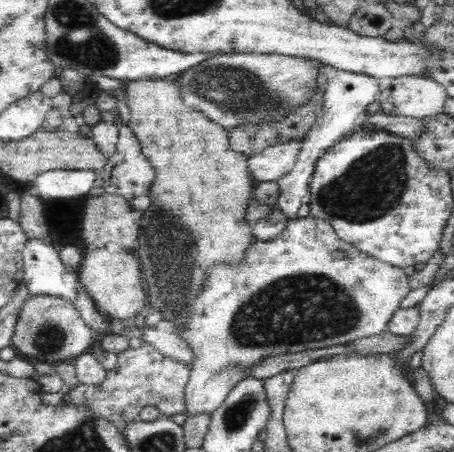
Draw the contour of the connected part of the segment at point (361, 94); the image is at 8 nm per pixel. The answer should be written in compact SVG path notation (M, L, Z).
M330 64L322 66L322 74L320 74L320 84L324 84L324 96L322 96L322 108L316 114L316 120L304 140L302 152L296 160L294 170L284 176L280 180L280 200L278 200L278 208L284 210L288 220L298 220L298 212L300 206L306 202L308 198L308 188L310 188L310 180L316 168L316 162L332 148L338 146L338 142L346 136L350 136L350 130L368 114L368 110L372 108L378 92L380 92L380 82L374 76L368 74L356 74L356 72L344 72L338 70Z

